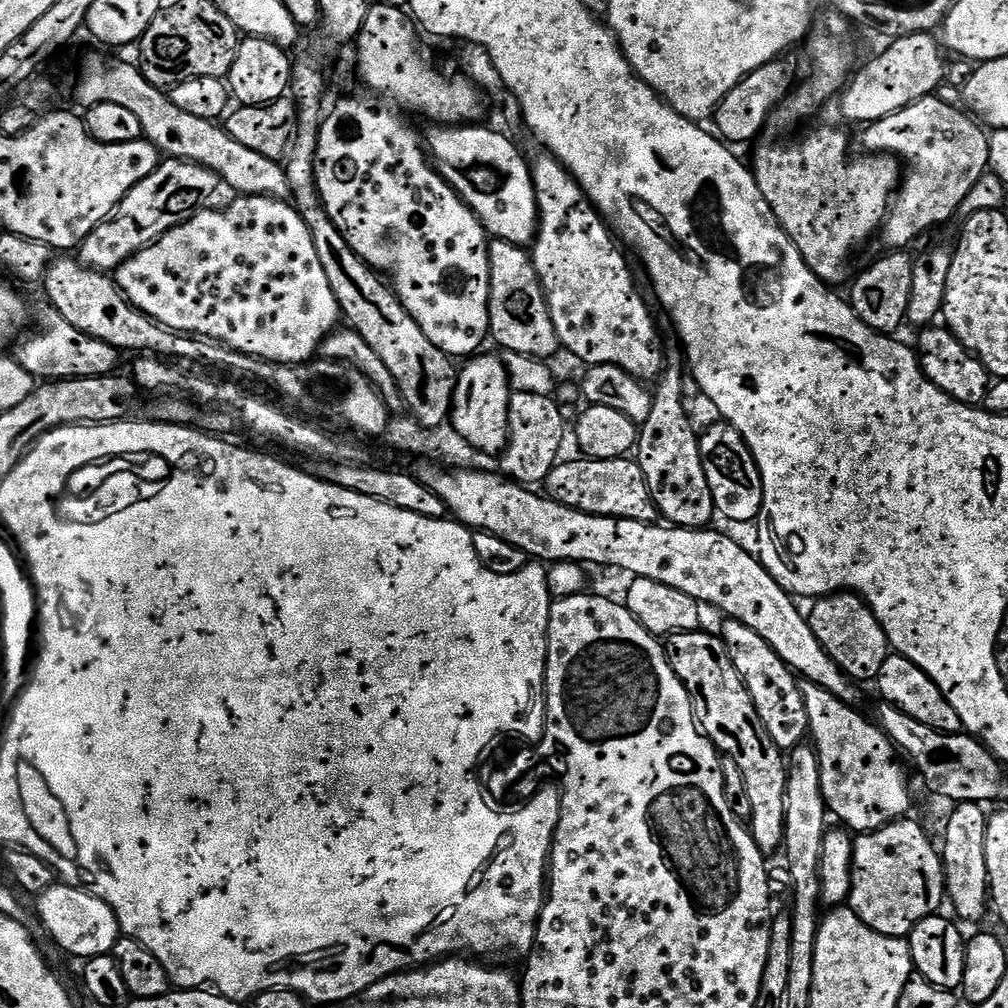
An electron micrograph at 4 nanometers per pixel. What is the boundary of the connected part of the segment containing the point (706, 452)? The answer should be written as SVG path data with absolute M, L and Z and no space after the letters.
M715 422L700 436L700 457L710 482L710 494L717 513L736 524L748 524L757 519L764 497L764 487L758 466L738 430L723 422Z

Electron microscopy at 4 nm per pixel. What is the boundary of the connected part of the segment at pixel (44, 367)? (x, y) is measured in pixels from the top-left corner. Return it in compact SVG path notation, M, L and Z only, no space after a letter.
M44 306L37 316L35 313L34 324L35 320L40 329L29 340L21 339L15 345L17 348L14 359L37 381L94 378L95 376L110 376L117 371L116 363L119 362L121 356L118 349L98 338L90 338L82 334L82 330L74 330L74 326L70 326L70 322L66 322L66 318L62 318L62 314L58 314L56 308Z

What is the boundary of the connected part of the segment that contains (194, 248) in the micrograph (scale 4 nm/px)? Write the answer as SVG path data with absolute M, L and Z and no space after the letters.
M237 195L235 199L233 204L226 205L221 212L208 212L209 210L197 212L192 219L171 229L152 244L146 245L115 270L115 282L133 308L137 308L139 312L146 314L154 323L160 324L164 328L183 332L186 336L205 336L211 340L217 340L236 352L265 360L271 364L306 364L319 353L324 339L330 333L337 331L339 324L336 323L341 323L342 320L338 298L334 298L334 290L330 290L326 270L322 270L322 262L318 262L318 250L314 250L314 238L310 238L310 230L306 226L306 222L287 199L275 196L242 195Z

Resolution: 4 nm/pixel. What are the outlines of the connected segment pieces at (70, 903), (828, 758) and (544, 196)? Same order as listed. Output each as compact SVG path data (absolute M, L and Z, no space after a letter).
M57 882L35 897L34 904L40 915L40 924L48 931L49 938L62 951L69 952L72 956L81 956L81 961L109 955L117 940L121 939L120 923L114 910L106 906L102 898L85 892L83 888L73 888L71 884Z
M806 679L800 680L800 689L806 702L810 740L818 754L822 794L829 813L856 834L873 832L905 819L911 813L908 811L912 808L912 792L900 765L898 749L888 735L862 713L855 712L853 705L830 694L830 690Z
M551 154L543 155L530 164L536 201L540 207L540 227L531 245L530 255L548 303L550 318L554 318L554 330L560 339L560 347L565 353L568 351L570 355L585 360L585 365L607 362L626 370L635 380L655 381L666 367L666 352L660 349L656 320L643 294L636 289L628 260L616 245L617 237L563 164Z

